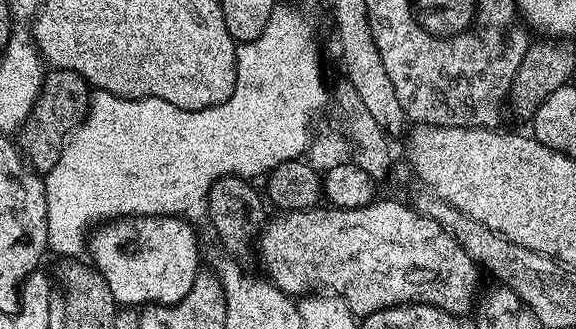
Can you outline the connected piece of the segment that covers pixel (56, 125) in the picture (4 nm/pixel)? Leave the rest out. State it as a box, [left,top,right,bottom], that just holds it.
[17,69,92,174]

